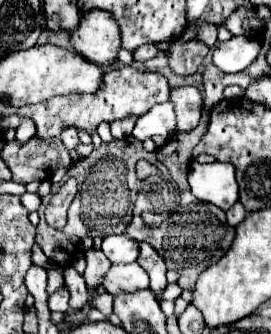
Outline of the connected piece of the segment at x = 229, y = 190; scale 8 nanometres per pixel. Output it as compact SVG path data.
M191 162L189 186L199 200L211 202L221 210L227 210L233 202L239 200L235 168L229 162L211 162L211 164Z

